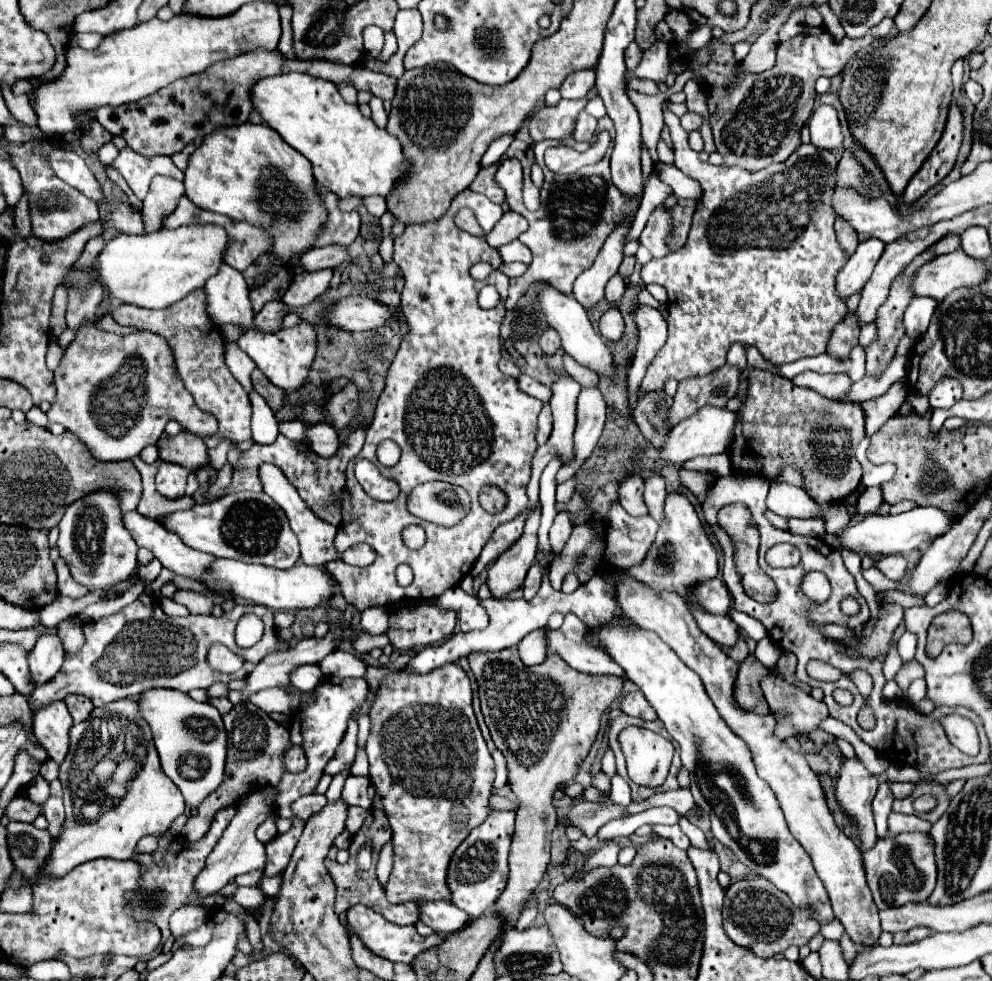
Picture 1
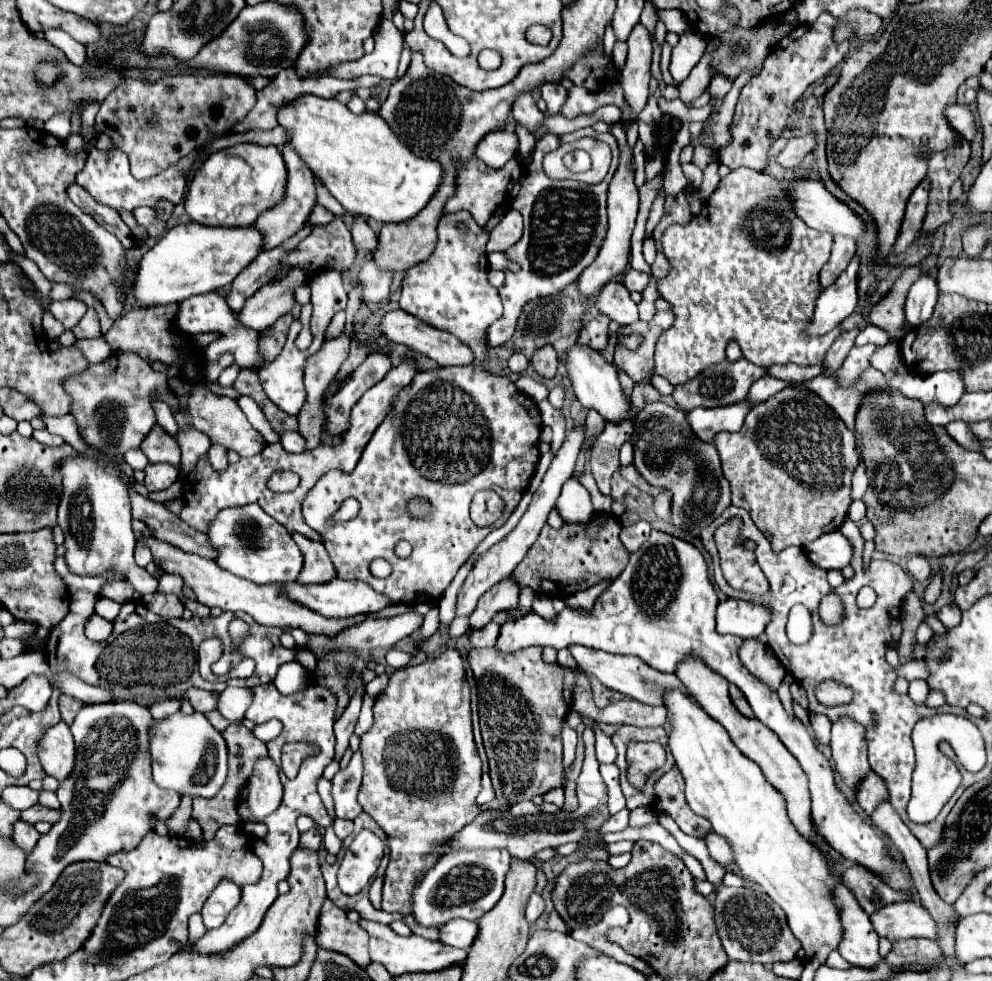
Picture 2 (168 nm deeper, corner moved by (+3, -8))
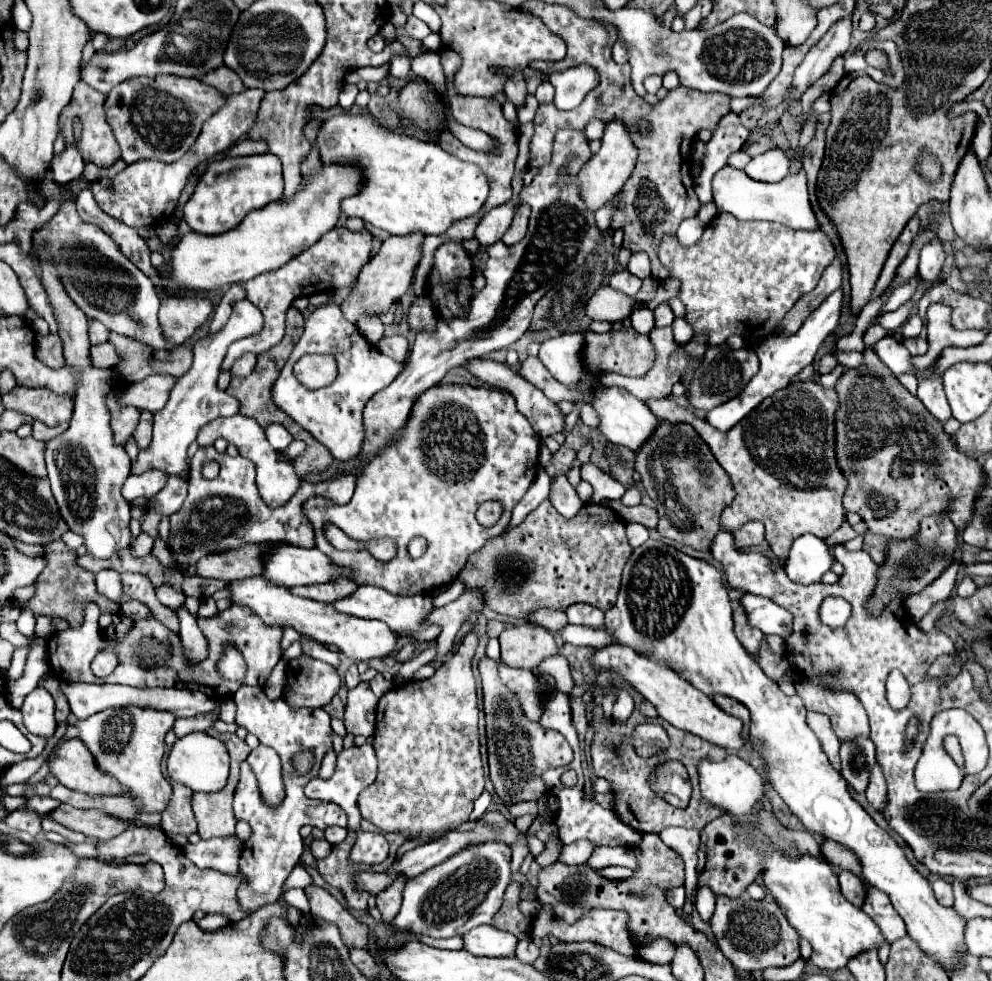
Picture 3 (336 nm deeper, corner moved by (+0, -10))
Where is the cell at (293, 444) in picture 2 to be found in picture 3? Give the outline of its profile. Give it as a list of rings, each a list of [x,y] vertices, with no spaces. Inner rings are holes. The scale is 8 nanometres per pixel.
[[[280,424],[268,426],[266,428],[266,438],[268,438],[268,442],[272,444],[274,450],[286,450],[290,446],[290,442],[294,440],[292,434],[284,426],[280,426]]]

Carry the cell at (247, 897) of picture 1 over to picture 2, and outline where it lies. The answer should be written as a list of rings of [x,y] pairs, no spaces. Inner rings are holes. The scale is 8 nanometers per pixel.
[[[223,878],[219,882],[219,886],[211,892],[209,900],[205,902],[201,916],[203,916],[203,924],[207,930],[217,928],[225,922],[227,914],[239,904],[241,900],[241,888],[235,882],[229,882],[227,878]]]

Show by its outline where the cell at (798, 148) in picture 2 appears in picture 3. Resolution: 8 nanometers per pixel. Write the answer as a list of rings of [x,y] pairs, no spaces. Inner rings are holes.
[[[772,148],[772,150],[768,150],[760,156],[754,156],[752,162],[744,168],[744,172],[752,180],[776,182],[776,180],[782,180],[788,174],[788,166],[790,166],[788,152],[782,150],[782,148]]]

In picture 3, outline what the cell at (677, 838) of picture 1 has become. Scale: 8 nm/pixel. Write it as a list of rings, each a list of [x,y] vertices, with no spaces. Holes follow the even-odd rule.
[[[700,886],[698,892],[696,892],[696,908],[698,908],[698,912],[700,912],[700,916],[704,920],[710,920],[712,918],[714,904],[716,904],[716,896],[710,890],[710,886]]]

